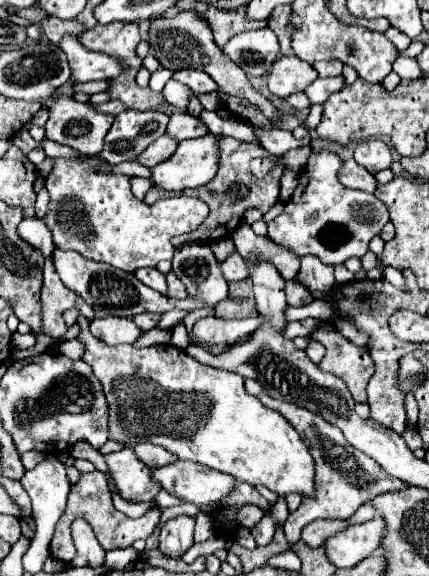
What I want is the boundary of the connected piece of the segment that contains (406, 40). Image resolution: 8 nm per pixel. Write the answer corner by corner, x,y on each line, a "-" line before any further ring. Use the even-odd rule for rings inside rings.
389,28
389,30
385,32
385,36
389,36
389,40
395,44
397,50
405,50
405,48
411,44
411,38
405,36
405,34
403,34
401,30
397,30
397,28

